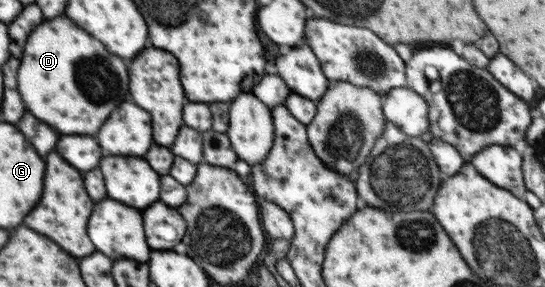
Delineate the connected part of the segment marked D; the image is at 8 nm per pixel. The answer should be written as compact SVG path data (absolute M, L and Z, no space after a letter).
M58 16L54 20L44 19L30 33L17 70L18 94L26 110L30 110L38 120L48 122L60 134L96 134L114 108L122 102L132 102L126 76L128 70L122 58L110 54L98 40L88 36L86 30L78 28L78 24Z

